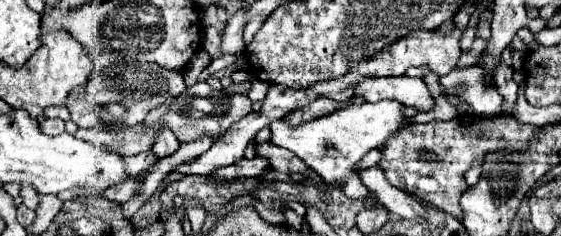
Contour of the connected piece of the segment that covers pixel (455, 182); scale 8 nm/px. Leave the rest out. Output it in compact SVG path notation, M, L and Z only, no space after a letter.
M463 114L463 122L433 120L413 126L413 130L401 130L401 134L397 134L397 138L393 138L393 142L387 142L385 150L381 150L383 158L379 166L385 170L385 176L393 186L423 202L431 202L433 206L461 220L459 194L461 190L467 190L463 174L471 166L481 164L487 152L497 152L503 148L527 150L527 142L535 132L535 126L521 124L513 116L505 114L495 118Z

